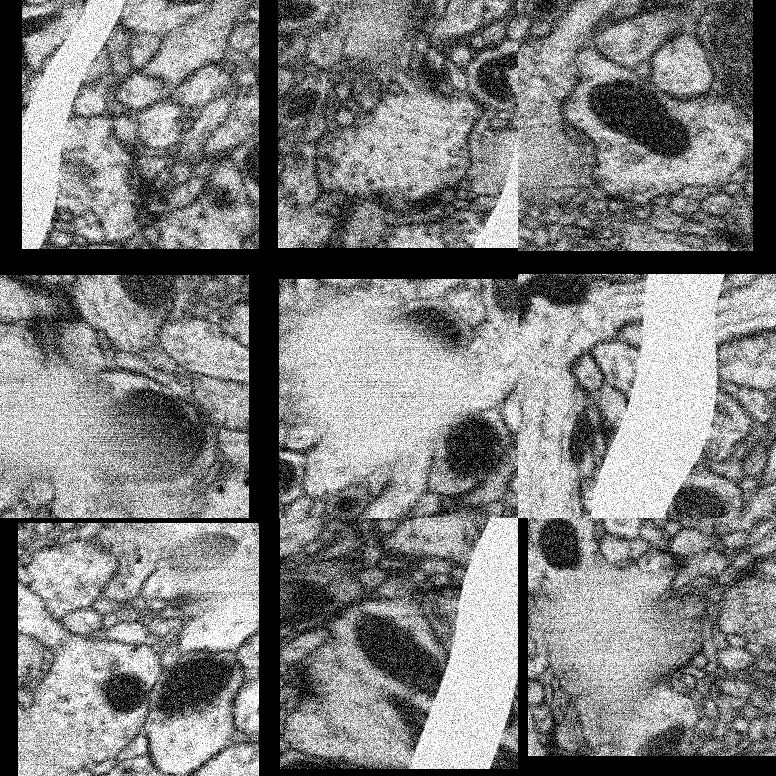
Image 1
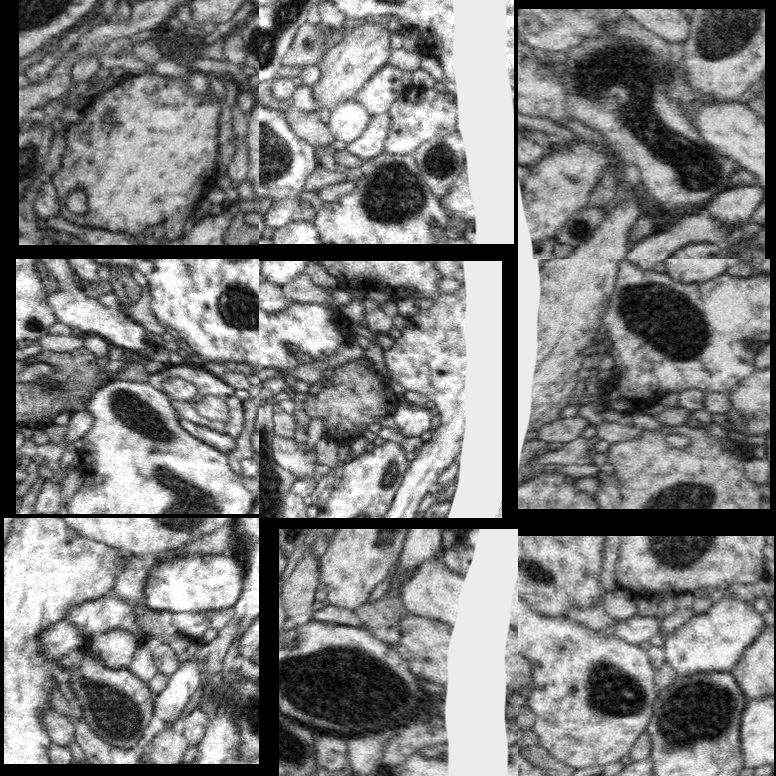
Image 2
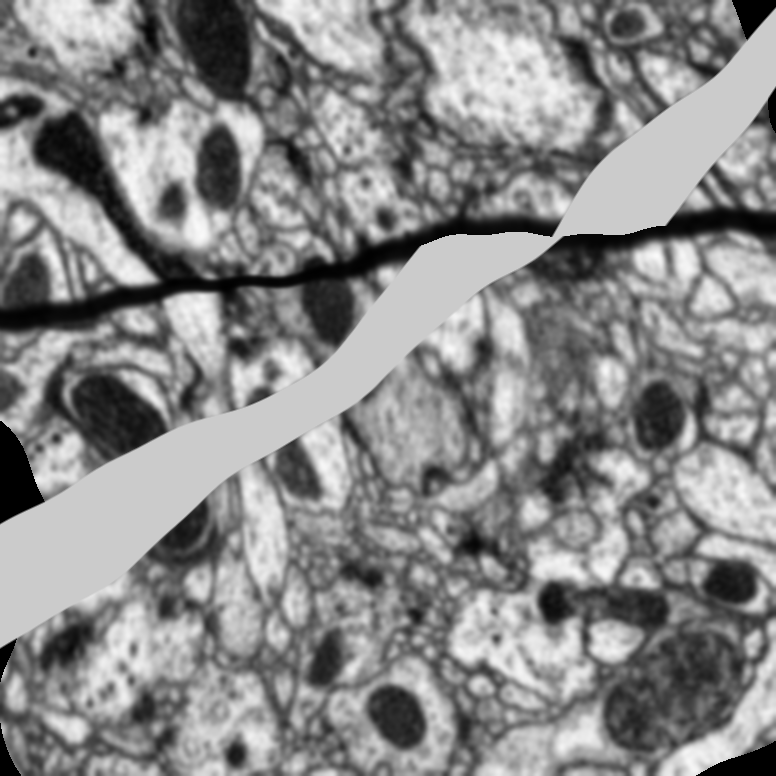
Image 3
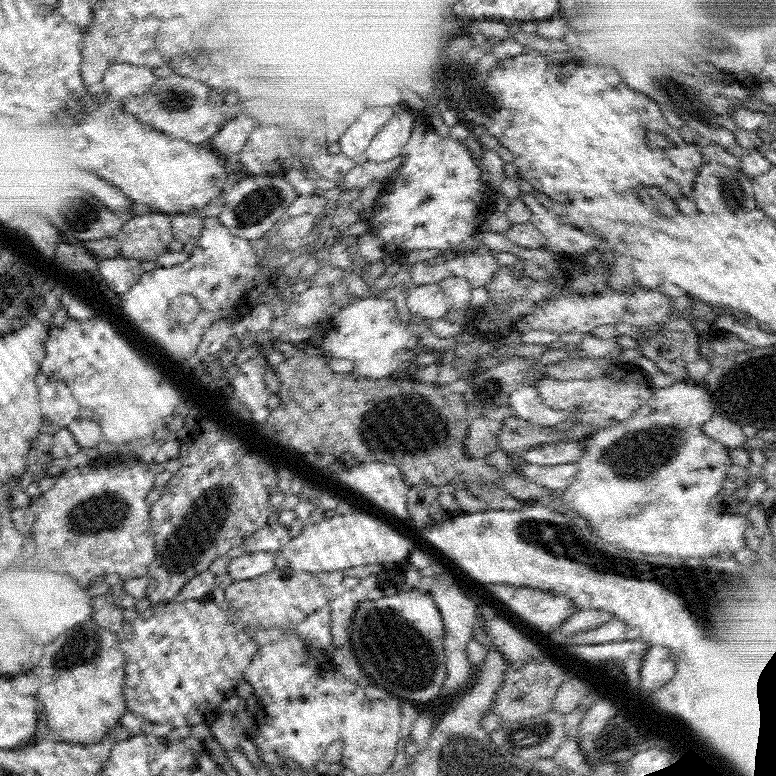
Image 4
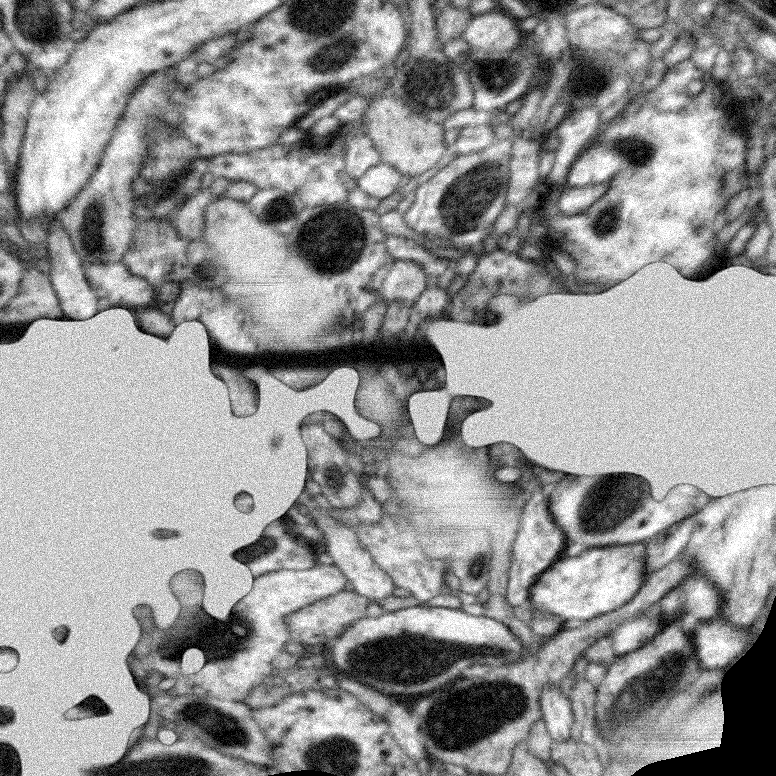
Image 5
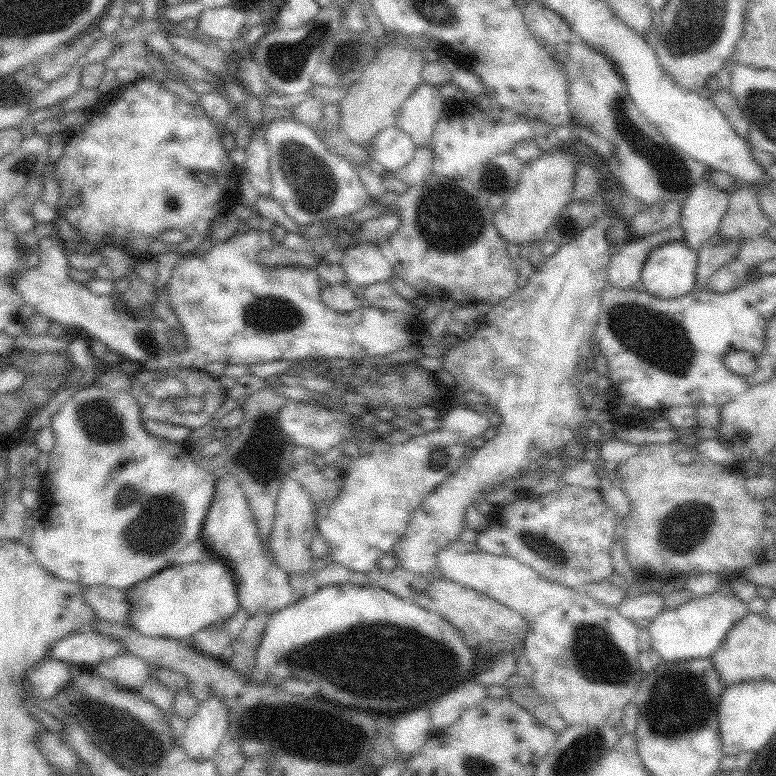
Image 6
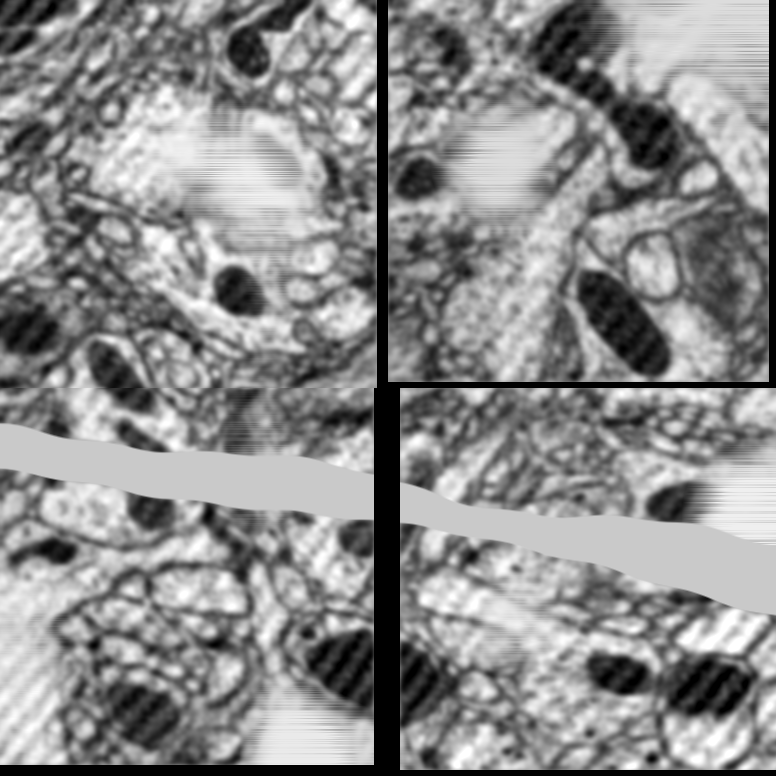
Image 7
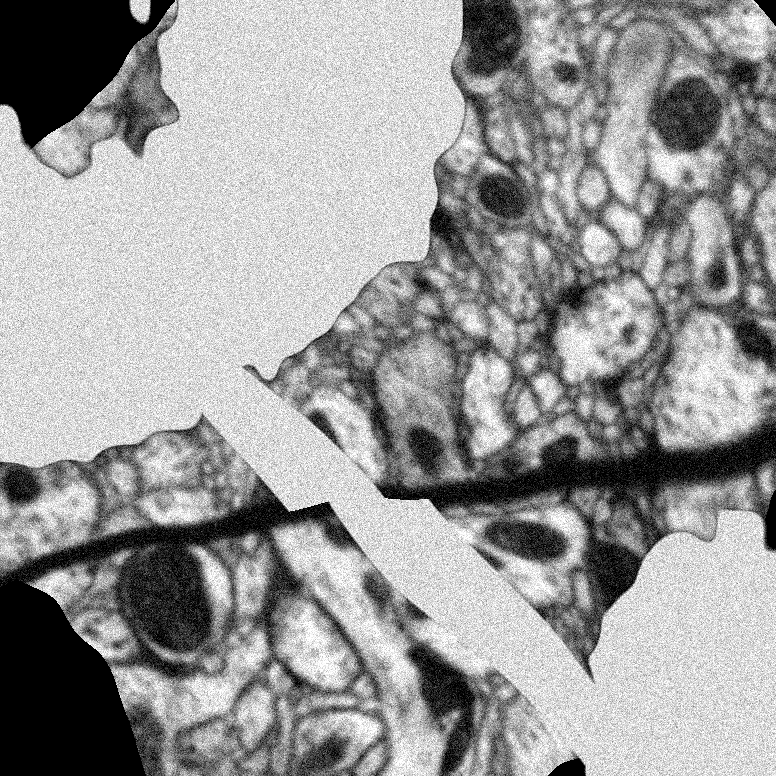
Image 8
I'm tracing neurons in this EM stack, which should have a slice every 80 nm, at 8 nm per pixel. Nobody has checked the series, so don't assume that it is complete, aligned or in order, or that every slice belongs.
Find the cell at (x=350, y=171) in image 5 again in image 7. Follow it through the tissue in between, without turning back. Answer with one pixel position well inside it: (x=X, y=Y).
(x=394, y=93)

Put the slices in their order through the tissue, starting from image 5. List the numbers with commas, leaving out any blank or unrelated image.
5, 6, 2, 7, 1, 8, 3, 4

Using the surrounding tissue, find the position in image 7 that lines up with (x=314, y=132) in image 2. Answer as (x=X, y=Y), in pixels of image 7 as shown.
(x=318, y=141)

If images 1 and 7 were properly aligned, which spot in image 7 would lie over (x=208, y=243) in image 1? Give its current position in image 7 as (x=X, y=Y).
(x=419, y=210)

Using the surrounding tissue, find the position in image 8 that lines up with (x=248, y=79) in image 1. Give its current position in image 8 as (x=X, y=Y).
(x=560, y=161)

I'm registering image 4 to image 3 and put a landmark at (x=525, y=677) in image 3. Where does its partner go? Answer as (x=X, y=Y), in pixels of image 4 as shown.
(x=79, y=387)

